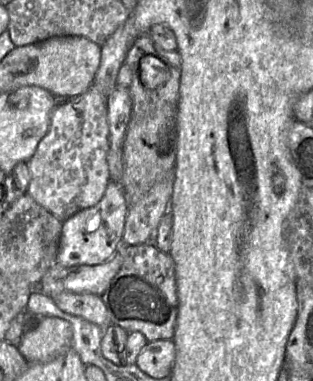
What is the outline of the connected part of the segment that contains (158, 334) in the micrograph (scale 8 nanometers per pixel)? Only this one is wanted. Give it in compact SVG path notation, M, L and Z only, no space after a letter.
M154 244L123 246L123 263L107 290L100 296L110 315L112 325L122 327L128 334L140 332L148 342L172 340L178 316L178 296L175 263L169 253L161 252Z

